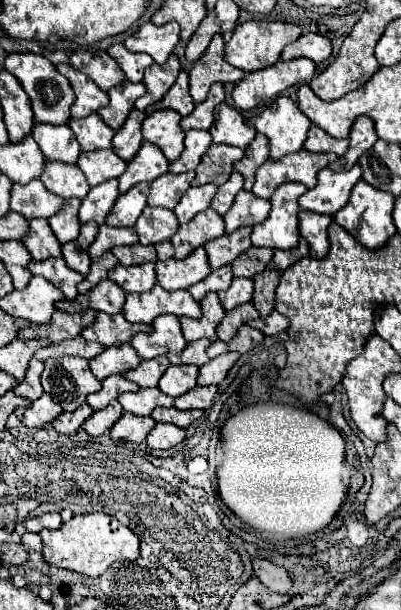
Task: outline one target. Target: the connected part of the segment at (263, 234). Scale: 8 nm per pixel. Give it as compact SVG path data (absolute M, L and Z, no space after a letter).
M283 183L275 189L271 197L271 213L269 217L253 225L251 241L255 247L271 247L271 249L291 249L299 243L297 229L297 199L307 191L301 183Z

